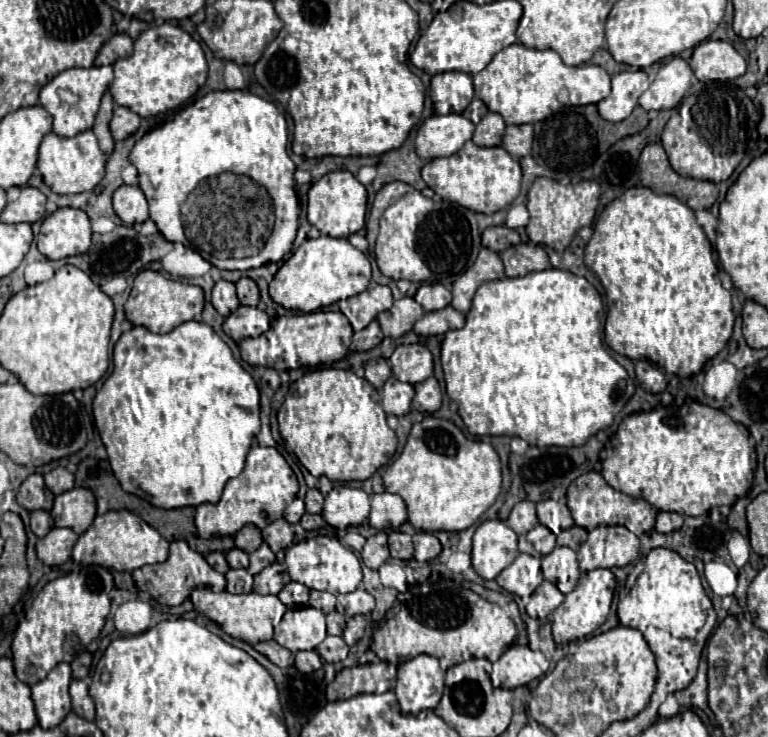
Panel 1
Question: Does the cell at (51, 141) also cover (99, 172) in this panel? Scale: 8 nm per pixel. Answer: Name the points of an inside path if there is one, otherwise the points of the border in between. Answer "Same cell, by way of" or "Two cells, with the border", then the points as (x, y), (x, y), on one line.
Same cell, by way of (73, 176)

